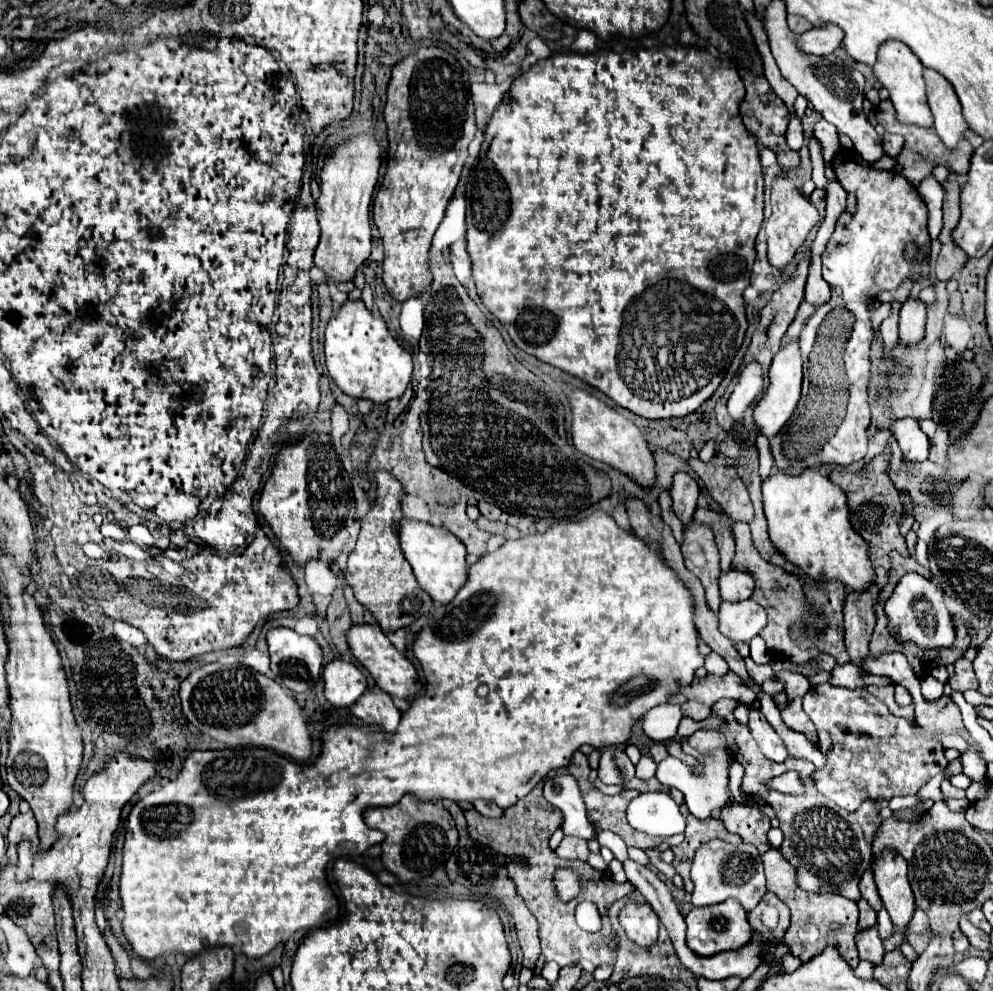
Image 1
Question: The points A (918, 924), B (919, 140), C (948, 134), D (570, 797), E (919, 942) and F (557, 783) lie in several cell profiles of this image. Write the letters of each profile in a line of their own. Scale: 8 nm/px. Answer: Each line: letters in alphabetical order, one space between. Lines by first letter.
A E
B
C
D F

